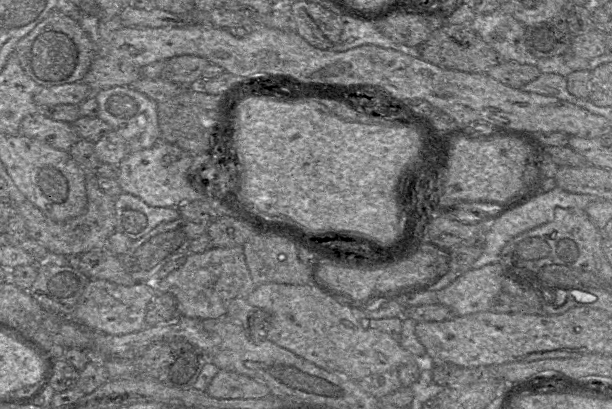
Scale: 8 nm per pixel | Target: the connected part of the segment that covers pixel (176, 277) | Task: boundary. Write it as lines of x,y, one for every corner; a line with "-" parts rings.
243,246
211,247
203,253
188,253
182,266
172,271
165,278
155,280
154,284
158,291
170,293
174,296
181,316
200,320
227,317
229,302
235,298
247,298
257,287
246,265

